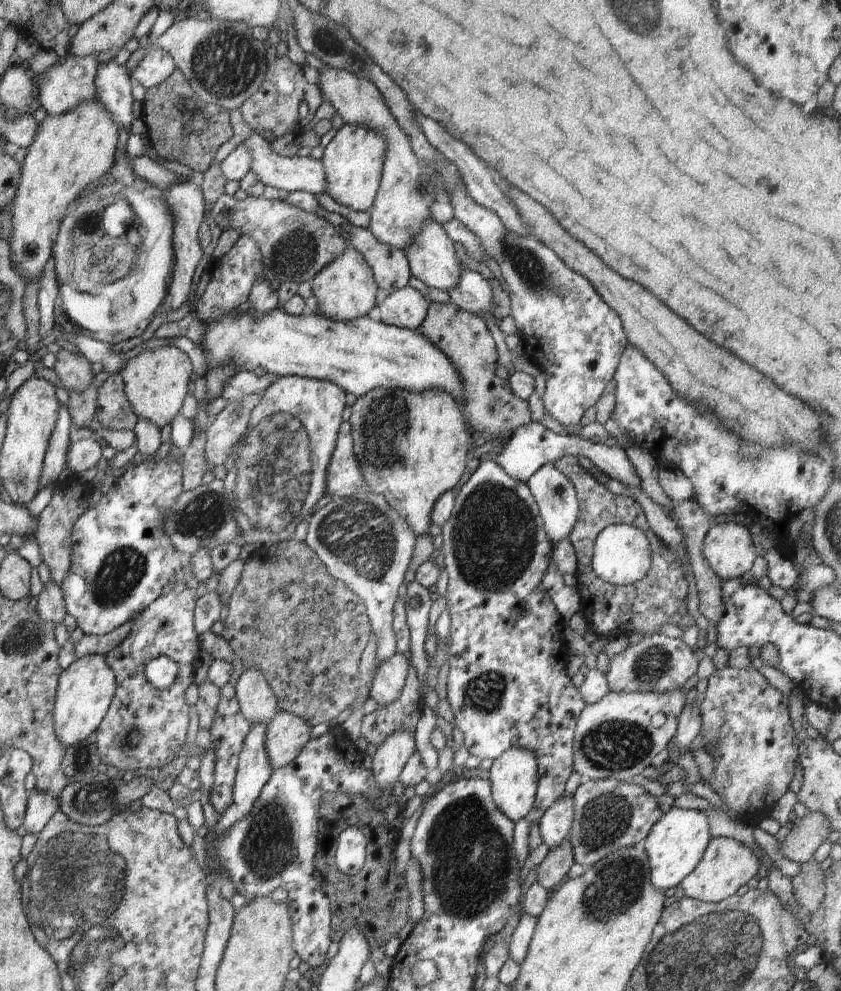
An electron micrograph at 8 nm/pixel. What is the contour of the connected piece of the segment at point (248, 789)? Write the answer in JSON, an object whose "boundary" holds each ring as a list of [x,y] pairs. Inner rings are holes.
{"boundary":[[[252,723],[249,733],[246,735],[244,744],[240,747],[239,760],[233,768],[233,794],[231,803],[225,811],[223,811],[215,824],[214,832],[223,833],[227,831],[234,823],[237,823],[247,812],[250,812],[254,801],[260,796],[264,785],[268,782],[273,768],[271,767],[265,742],[265,732],[267,731],[266,723]]]}

